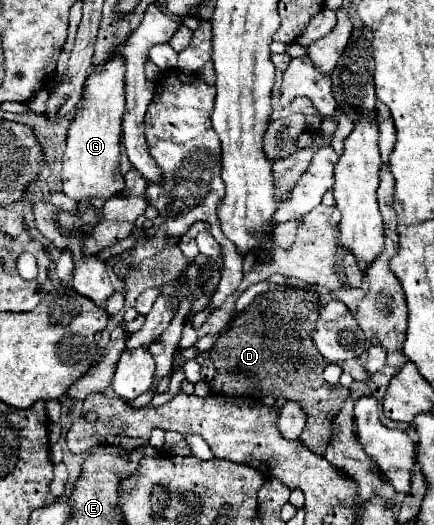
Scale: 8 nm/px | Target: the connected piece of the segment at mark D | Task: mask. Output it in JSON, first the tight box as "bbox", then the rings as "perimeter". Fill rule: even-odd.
{"bbox":[209,287,349,455],"perimeter":[[[287,287],[285,291],[255,297],[253,305],[243,309],[213,343],[209,353],[217,373],[209,387],[215,395],[249,395],[255,399],[275,395],[295,401],[307,413],[307,425],[299,437],[301,443],[323,455],[333,433],[333,419],[349,397],[349,391],[341,385],[329,385],[323,379],[327,361],[319,357],[313,343],[317,315],[317,293],[307,289]]]}

